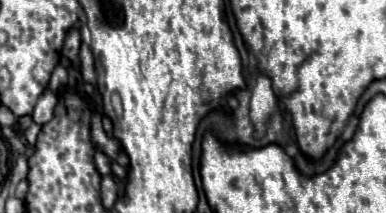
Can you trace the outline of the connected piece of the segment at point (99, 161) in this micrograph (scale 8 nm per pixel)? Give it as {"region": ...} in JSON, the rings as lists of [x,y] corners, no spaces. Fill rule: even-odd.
{"region":[[[97,151],[95,153],[94,162],[101,176],[108,175],[111,172],[111,159],[103,152]]]}

